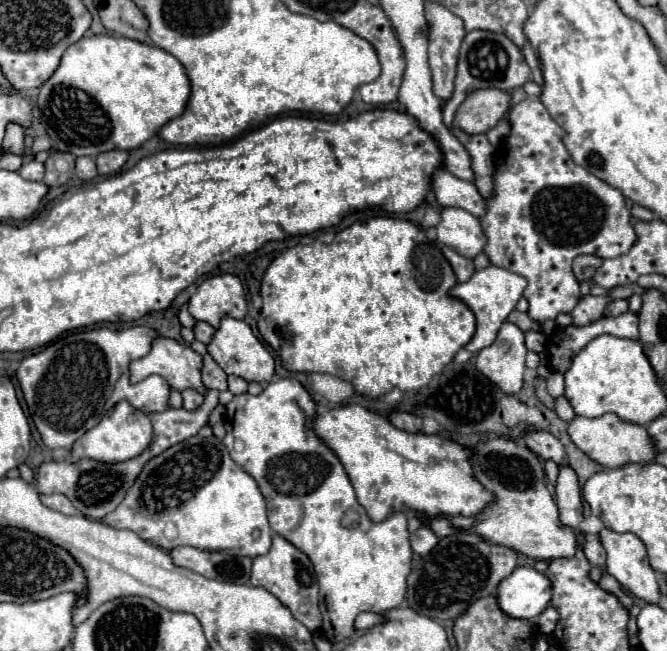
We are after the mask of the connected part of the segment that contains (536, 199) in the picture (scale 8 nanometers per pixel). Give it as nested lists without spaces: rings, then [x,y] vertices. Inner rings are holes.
[[[522,100],[520,104],[512,106],[508,120],[512,124],[510,136],[498,148],[496,154],[496,188],[492,198],[488,200],[488,210],[484,218],[480,218],[482,228],[486,232],[486,246],[484,254],[490,258],[494,266],[506,268],[516,272],[528,280],[524,290],[524,298],[528,300],[528,316],[536,322],[544,322],[556,318],[558,312],[572,312],[576,302],[580,300],[578,280],[574,280],[572,260],[578,254],[598,254],[600,258],[616,258],[626,254],[638,240],[634,232],[634,224],[630,222],[630,210],[626,208],[626,200],[620,190],[608,186],[606,182],[598,180],[596,176],[588,174],[582,166],[570,160],[566,146],[562,144],[564,132],[560,126],[550,118],[548,110],[540,100]],[[618,226],[618,238],[610,236],[604,238],[606,230]]]

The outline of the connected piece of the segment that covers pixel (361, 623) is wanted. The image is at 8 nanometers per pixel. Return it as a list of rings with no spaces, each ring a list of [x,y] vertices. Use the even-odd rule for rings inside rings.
[[[364,612],[364,614],[360,614],[360,616],[356,618],[356,628],[358,628],[358,630],[368,630],[368,628],[372,628],[372,626],[376,626],[376,624],[384,624],[384,622],[386,622],[384,616],[380,616],[380,614],[376,614],[376,612]]]

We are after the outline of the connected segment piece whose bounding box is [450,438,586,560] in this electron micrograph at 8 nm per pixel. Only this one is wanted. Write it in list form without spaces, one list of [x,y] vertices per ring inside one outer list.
[[[504,438],[480,442],[472,446],[472,466],[476,478],[494,492],[496,500],[490,502],[478,516],[450,518],[458,528],[470,528],[492,544],[514,548],[534,560],[554,560],[572,558],[578,548],[584,546],[586,536],[560,522],[560,510],[546,490],[546,474],[542,460],[524,446],[524,442],[512,442]]]

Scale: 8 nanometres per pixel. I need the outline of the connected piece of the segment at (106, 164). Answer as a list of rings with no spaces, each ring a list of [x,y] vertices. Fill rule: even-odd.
[[[110,150],[104,154],[96,156],[96,166],[98,166],[98,174],[114,174],[122,168],[122,164],[128,160],[128,152],[126,150]]]

